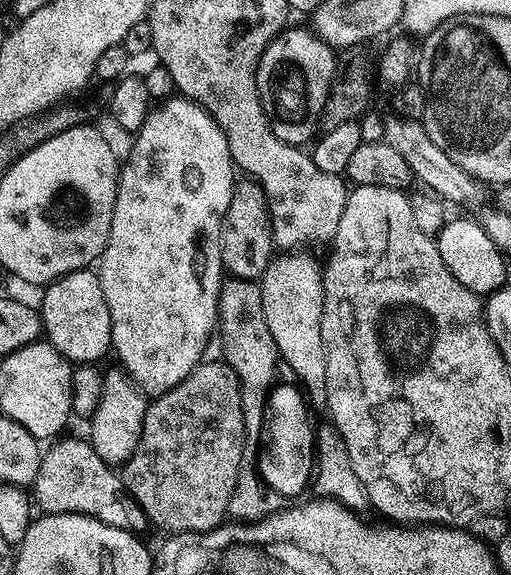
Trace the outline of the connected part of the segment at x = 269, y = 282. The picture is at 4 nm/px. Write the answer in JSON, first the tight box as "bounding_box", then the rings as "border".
{"bounding_box":[263,256,327,407],"border":[[[279,256],[272,261],[263,273],[263,307],[265,308],[265,324],[269,324],[269,333],[273,336],[273,344],[277,344],[282,365],[296,374],[298,385],[305,391],[312,407],[327,405],[327,345],[321,332],[321,316],[323,315],[323,276],[319,264],[309,258],[291,258],[295,256]]]}

